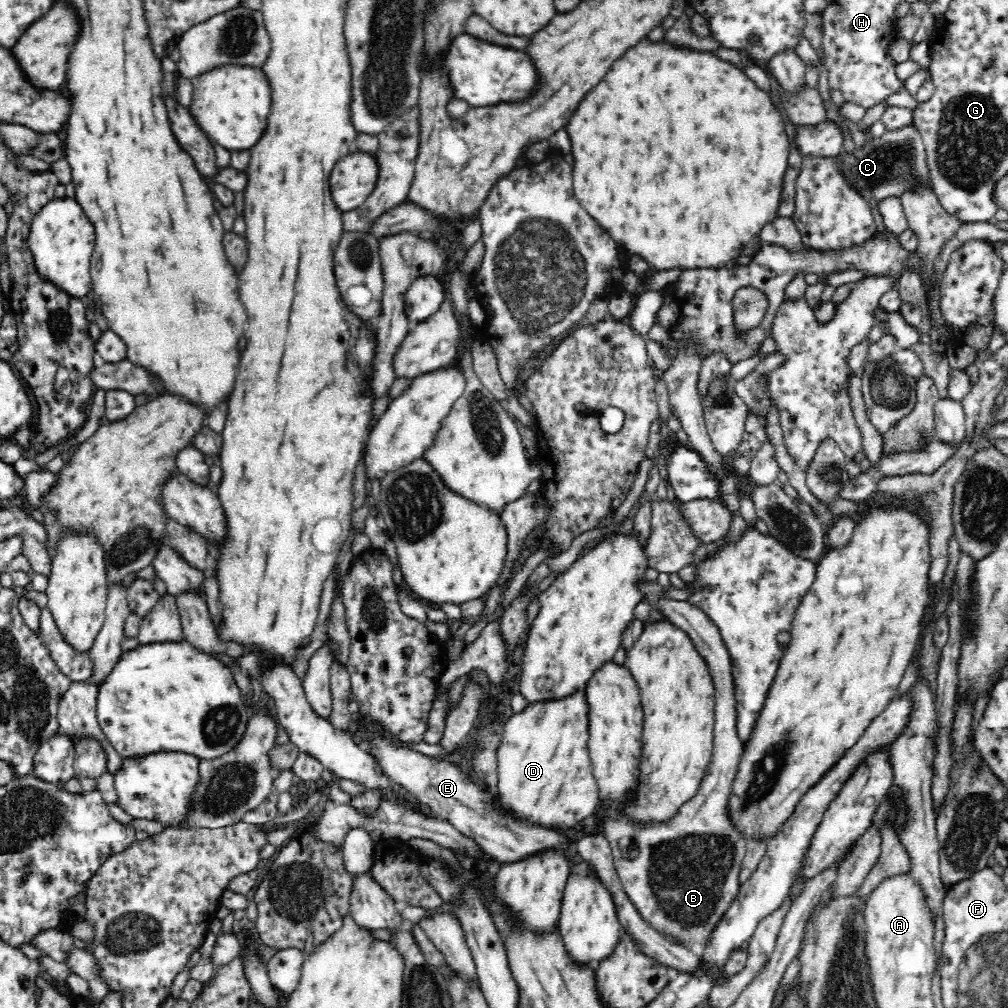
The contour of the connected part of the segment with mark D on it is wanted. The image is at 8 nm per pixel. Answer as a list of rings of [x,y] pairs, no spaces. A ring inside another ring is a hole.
[[[576,689],[573,693],[563,697],[556,697],[555,699],[544,699],[538,702],[529,703],[522,712],[514,713],[503,724],[503,731],[501,732],[500,742],[496,747],[497,758],[497,791],[500,797],[500,803],[504,807],[512,809],[516,817],[524,817],[534,824],[542,825],[544,828],[557,830],[560,828],[562,832],[569,828],[573,828],[576,824],[580,824],[586,817],[594,814],[596,808],[599,806],[599,798],[597,798],[597,784],[593,777],[591,769],[591,760],[589,759],[589,728],[590,724],[590,705],[586,699],[586,690]]]

